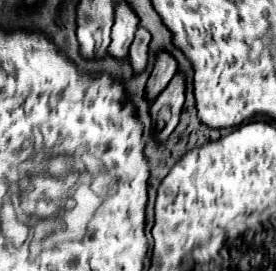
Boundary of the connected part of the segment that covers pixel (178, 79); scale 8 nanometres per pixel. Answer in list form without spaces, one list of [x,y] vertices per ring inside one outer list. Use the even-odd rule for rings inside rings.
[[[177,71],[169,85],[157,95],[151,105],[151,117],[157,127],[157,137],[165,141],[179,123],[179,113],[185,101],[185,73]]]

